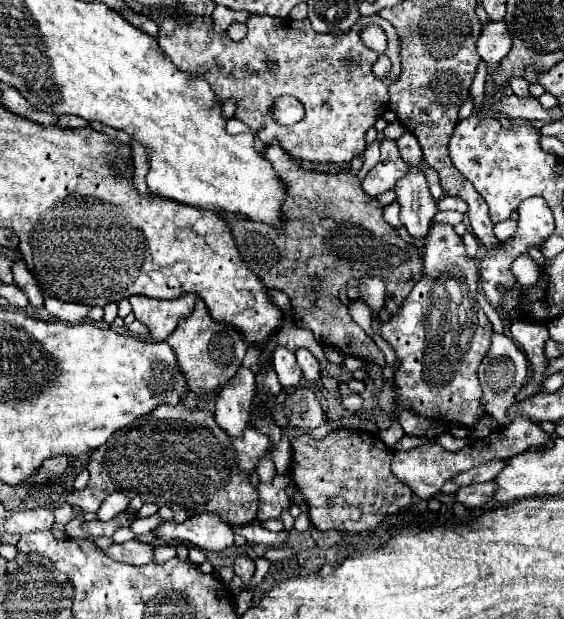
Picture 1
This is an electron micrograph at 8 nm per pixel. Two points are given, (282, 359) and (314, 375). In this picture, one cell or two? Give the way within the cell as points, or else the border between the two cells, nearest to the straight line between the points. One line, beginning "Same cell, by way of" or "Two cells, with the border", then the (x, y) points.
Two cells, with the border (295, 352), (298, 365), (300, 366), (300, 369), (303, 373), (303, 381)

